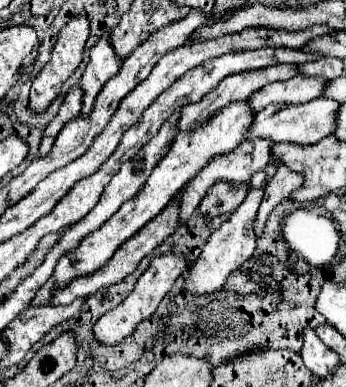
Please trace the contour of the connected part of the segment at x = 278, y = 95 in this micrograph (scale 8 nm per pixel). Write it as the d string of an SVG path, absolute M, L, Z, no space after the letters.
M296 75L296 77L282 81L282 83L268 83L266 87L258 89L256 93L252 93L248 97L248 105L256 113L256 111L268 107L270 103L278 103L278 105L308 103L308 101L320 97L324 81L326 79L320 79L320 77L300 77L300 75Z

